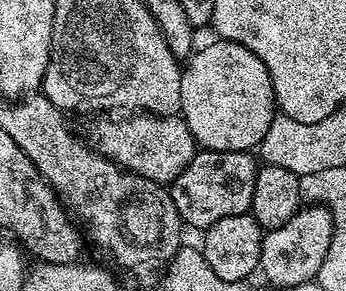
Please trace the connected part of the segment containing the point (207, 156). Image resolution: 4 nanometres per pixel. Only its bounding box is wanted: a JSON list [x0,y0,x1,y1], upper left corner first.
[167,150,258,230]

